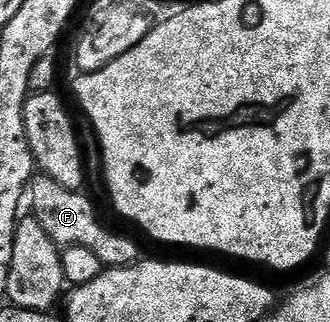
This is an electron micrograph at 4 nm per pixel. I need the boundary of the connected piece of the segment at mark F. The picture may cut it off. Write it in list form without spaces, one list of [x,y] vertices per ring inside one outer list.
[[[39,173],[32,178],[29,184],[29,203],[33,210],[33,218],[53,237],[60,248],[84,247],[93,249],[97,257],[107,267],[127,267],[140,258],[139,247],[125,236],[115,236],[105,224],[99,223],[99,215],[91,204],[91,199],[79,189],[62,187],[53,177]]]

